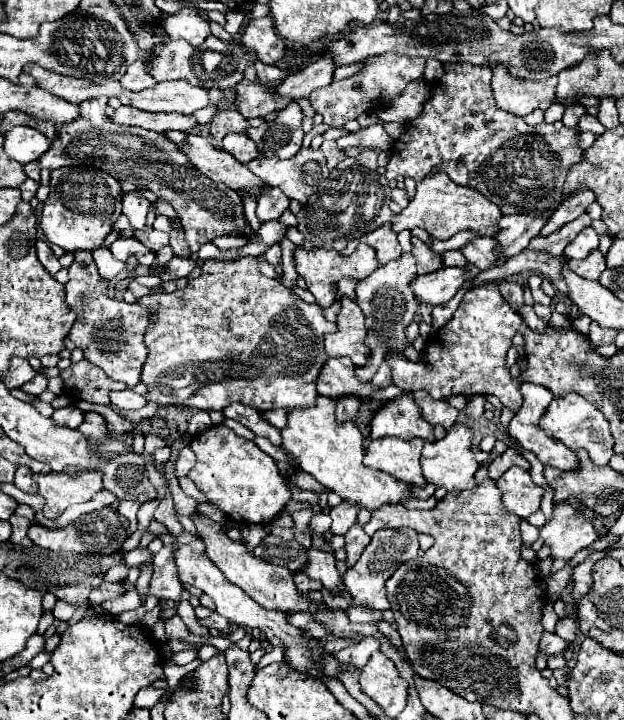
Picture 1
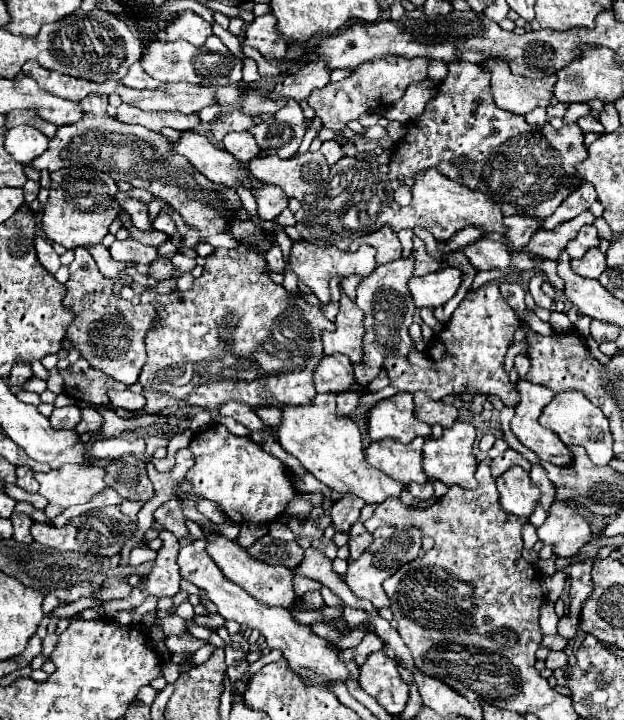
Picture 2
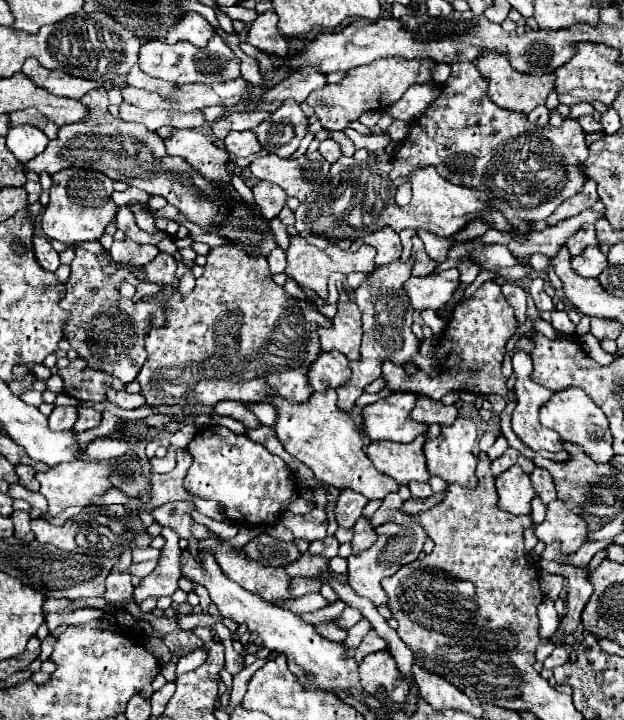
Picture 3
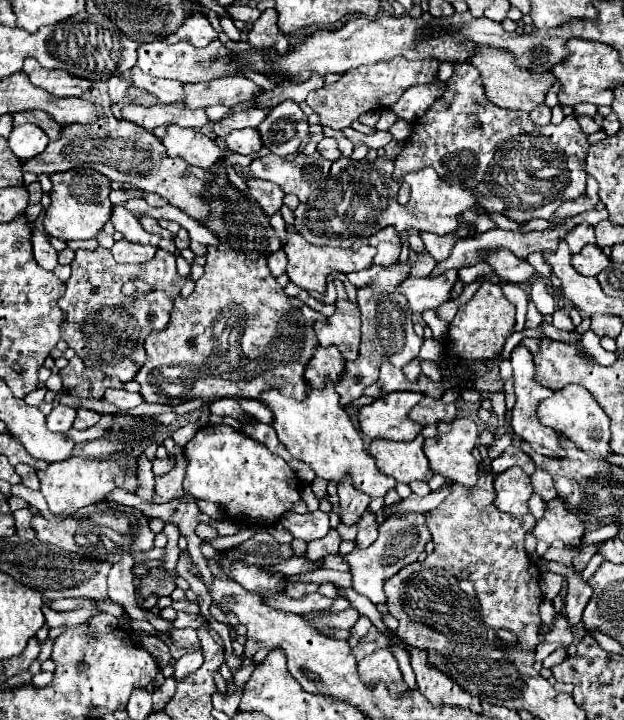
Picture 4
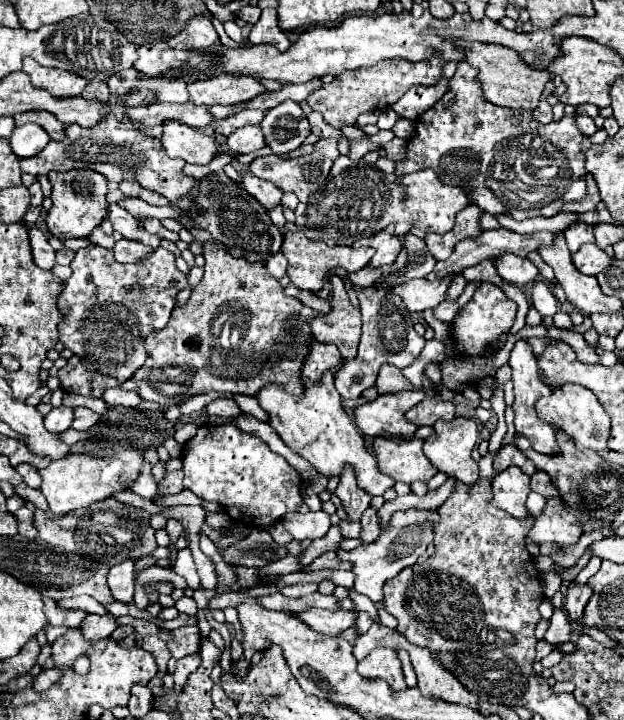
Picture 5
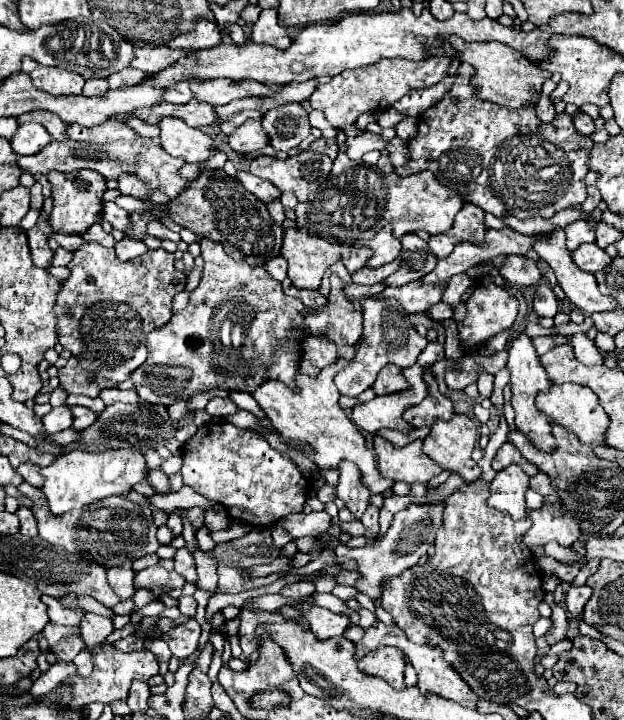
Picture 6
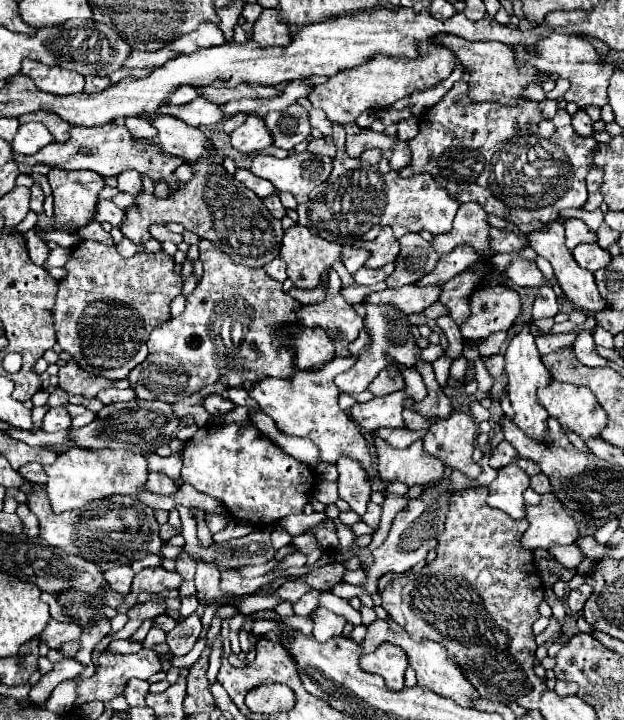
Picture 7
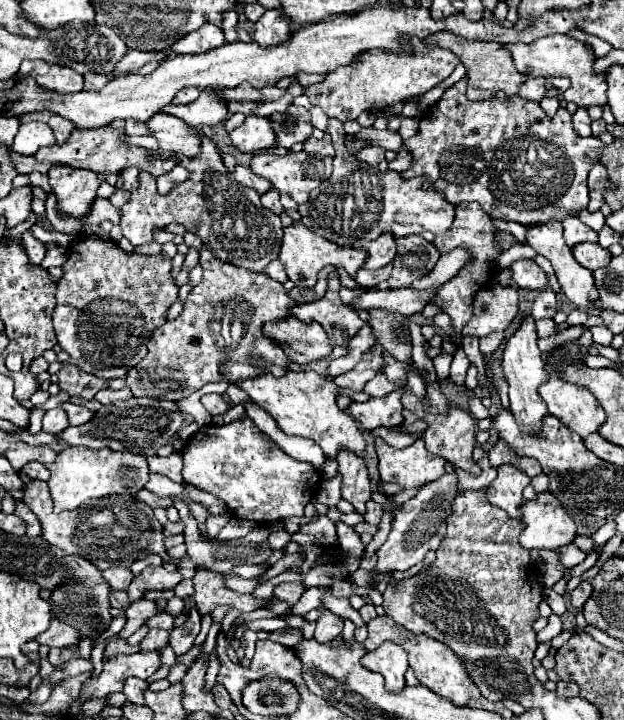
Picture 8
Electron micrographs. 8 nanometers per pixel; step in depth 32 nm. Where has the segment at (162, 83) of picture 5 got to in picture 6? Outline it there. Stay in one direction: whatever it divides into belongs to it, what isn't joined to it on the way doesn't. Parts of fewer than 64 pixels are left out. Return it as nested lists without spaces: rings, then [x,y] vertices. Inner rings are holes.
[[[176,84],[172,88],[166,90],[166,102],[172,102],[172,104],[186,104],[190,102],[194,96],[190,94],[190,86],[188,84]]]

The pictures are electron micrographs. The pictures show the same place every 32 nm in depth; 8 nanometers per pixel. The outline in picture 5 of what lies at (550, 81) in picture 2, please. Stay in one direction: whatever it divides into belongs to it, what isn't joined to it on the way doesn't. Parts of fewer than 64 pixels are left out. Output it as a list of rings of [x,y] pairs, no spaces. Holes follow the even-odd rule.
[[[474,42],[470,46],[462,46],[466,50],[466,62],[472,64],[478,70],[478,82],[482,86],[484,98],[488,102],[494,102],[504,108],[512,110],[534,110],[538,106],[540,94],[544,90],[544,84],[552,80],[552,72],[548,70],[534,70],[532,66],[526,66],[518,54],[506,46],[494,46],[494,44],[480,44]]]

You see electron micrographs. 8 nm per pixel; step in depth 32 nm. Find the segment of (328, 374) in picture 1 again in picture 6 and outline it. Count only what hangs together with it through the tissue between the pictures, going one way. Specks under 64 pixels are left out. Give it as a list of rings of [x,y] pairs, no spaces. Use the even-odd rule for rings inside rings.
[[[306,332],[306,338],[302,340],[302,362],[300,372],[302,374],[318,374],[324,366],[334,362],[338,358],[336,346],[318,334]]]

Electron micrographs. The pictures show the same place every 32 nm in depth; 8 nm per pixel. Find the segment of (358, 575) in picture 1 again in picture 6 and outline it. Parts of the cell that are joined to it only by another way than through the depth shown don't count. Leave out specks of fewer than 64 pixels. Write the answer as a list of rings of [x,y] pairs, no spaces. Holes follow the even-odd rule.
[[[426,502],[426,504],[410,504],[406,510],[396,512],[390,530],[378,544],[368,544],[364,548],[348,548],[348,546],[338,546],[336,558],[338,562],[346,560],[356,560],[358,562],[358,572],[362,578],[356,582],[356,588],[370,598],[380,598],[382,596],[382,586],[380,582],[386,576],[398,576],[402,570],[408,570],[410,566],[418,564],[422,556],[426,556],[426,550],[434,544],[436,532],[442,528],[442,514],[444,514],[444,502]]]

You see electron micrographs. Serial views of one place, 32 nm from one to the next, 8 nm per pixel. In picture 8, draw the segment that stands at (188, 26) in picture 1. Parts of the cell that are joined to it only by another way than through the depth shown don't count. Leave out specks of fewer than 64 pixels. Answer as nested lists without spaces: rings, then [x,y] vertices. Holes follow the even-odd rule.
[[[206,22],[196,32],[190,32],[182,40],[178,40],[172,46],[172,50],[176,54],[198,54],[198,52],[206,52],[206,50],[212,50],[212,48],[218,48],[224,42],[226,42],[224,40],[224,32],[218,26]]]

